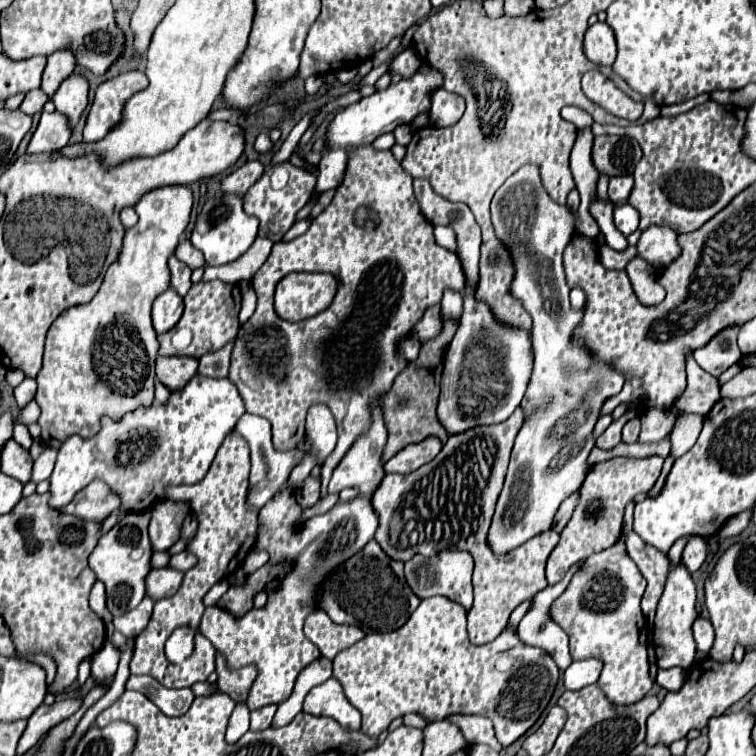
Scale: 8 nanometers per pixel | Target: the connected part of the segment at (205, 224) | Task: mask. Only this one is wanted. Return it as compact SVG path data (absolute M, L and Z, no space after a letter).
M222 194L206 200L206 204L198 214L190 242L204 254L208 266L222 266L238 260L252 246L256 234L258 234L258 218L252 218L242 210L242 196Z

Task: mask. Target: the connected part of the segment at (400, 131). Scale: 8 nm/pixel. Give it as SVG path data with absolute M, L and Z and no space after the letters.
M398 126L393 134L395 136L395 141L400 146L408 146L410 140L412 140L412 128L410 126Z

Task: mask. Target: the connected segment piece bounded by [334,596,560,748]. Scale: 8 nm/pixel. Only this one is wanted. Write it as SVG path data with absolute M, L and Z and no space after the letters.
M432 596L432 598L424 598L420 602L420 606L414 610L414 614L408 618L408 622L400 628L400 630L394 630L390 634L370 634L366 636L364 640L356 642L354 646L350 646L348 650L342 650L336 658L334 658L334 678L340 680L342 688L344 688L344 694L348 698L348 702L362 714L362 732L372 736L372 738L378 738L394 718L398 716L404 716L404 714L410 714L410 712L416 712L420 716L424 716L426 720L430 722L438 722L438 720L444 720L446 716L450 714L478 714L478 716L486 716L494 722L494 730L496 730L496 738L500 740L500 744L506 748L510 746L514 740L518 740L522 734L526 734L526 730L540 718L540 714L544 712L544 708L548 706L552 694L554 694L554 688L558 684L558 666L556 662L552 660L552 656L540 648L532 648L532 646L526 646L518 634L516 634L516 628L506 628L496 640L492 640L492 644L484 644L484 646L474 646L470 640L468 640L468 634L466 634L466 612L460 604L452 602L452 600L446 600L444 596Z

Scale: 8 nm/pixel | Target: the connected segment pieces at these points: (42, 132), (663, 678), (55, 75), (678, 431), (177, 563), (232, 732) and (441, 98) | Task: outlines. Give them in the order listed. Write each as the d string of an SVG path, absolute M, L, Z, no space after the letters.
M52 112L52 114L42 114L40 124L30 140L28 152L30 154L38 154L38 152L56 152L60 148L64 148L72 136L74 126L70 124L70 120L60 114L60 112Z
M670 668L670 672L658 670L656 684L662 686L664 690L668 690L668 692L676 692L676 690L682 688L684 678L686 678L686 672L678 672L678 668Z
M70 48L56 50L54 54L50 54L42 76L42 90L48 96L52 96L62 84L62 80L74 72L74 68L76 68L76 56Z
M686 414L686 416L680 416L676 420L676 426L674 426L674 430L670 435L670 453L675 459L682 456L682 454L686 454L694 446L696 438L698 438L698 434L702 430L702 422L704 422L704 418L694 416L694 414Z
M184 550L184 552L180 552L180 554L174 554L174 556L172 556L170 566L172 566L172 568L176 568L176 570L186 572L186 570L194 568L194 566L196 566L196 562L198 562L198 560L196 560L196 556L194 556L192 552Z
M236 704L230 724L228 724L228 732L226 732L226 742L234 744L238 742L244 734L248 732L248 708L246 704Z
M440 88L432 96L432 108L430 108L430 124L432 126L452 126L456 124L464 114L464 98L452 92L446 92Z

